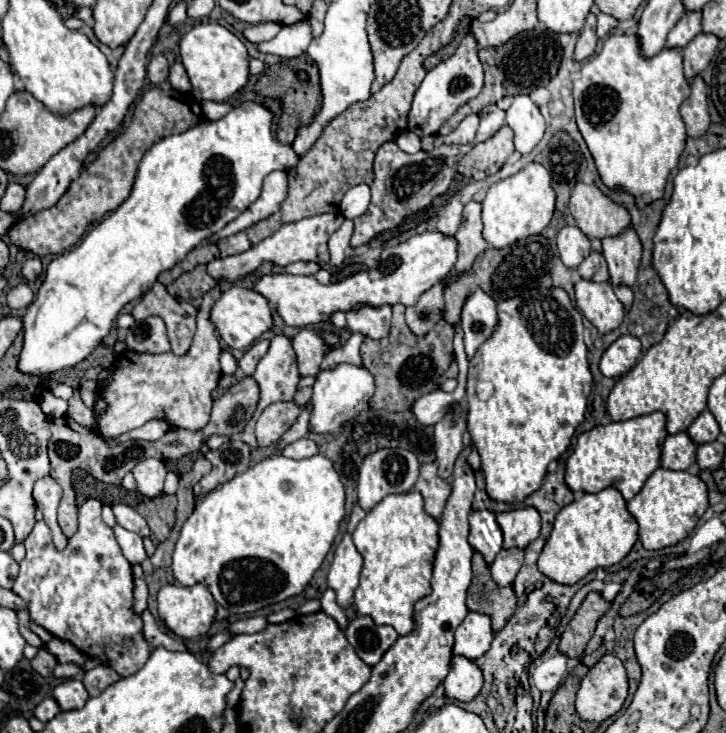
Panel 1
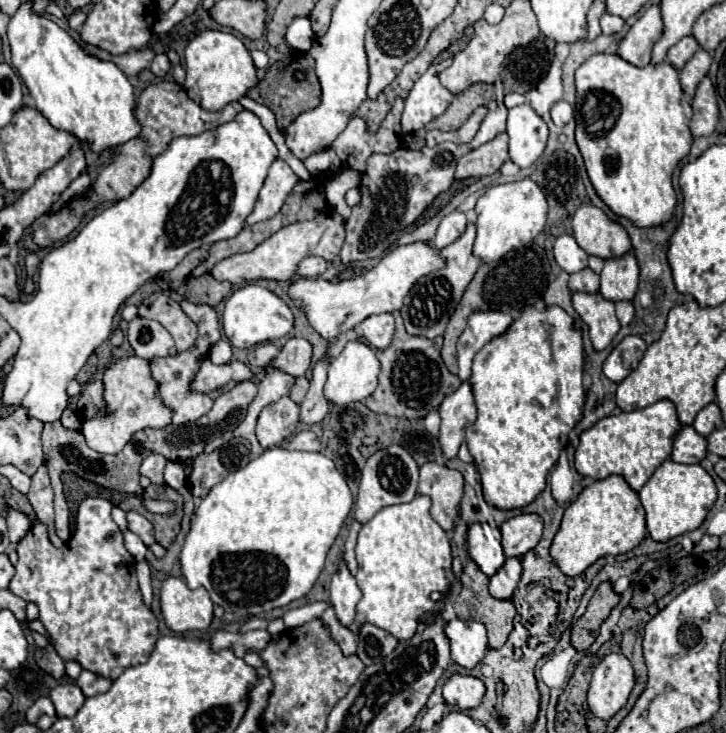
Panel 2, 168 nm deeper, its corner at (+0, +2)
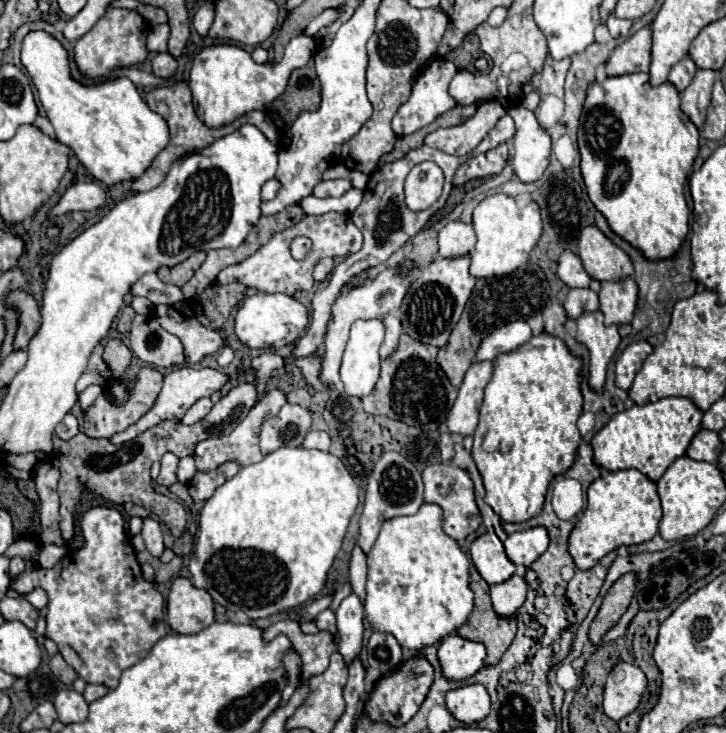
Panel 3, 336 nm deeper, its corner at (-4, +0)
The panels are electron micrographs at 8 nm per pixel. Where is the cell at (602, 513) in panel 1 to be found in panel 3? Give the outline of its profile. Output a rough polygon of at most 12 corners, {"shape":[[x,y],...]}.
{"shape":[[603,472],[569,536],[579,570],[659,532],[657,484]]}

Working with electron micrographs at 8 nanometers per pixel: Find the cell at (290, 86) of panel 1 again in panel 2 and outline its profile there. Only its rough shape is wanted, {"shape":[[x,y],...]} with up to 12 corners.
{"shape":[[287,56],[247,92],[279,130],[321,102],[315,60]]}

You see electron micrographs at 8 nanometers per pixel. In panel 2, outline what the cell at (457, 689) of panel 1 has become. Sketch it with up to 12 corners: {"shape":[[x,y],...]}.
{"shape":[[453,674],[443,686],[445,702],[461,710],[479,706],[485,684]]}

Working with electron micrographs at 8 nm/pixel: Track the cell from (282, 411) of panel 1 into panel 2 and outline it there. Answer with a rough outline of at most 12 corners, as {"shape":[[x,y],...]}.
{"shape":[[283,396],[261,410],[257,440],[273,448],[297,424],[299,406]]}

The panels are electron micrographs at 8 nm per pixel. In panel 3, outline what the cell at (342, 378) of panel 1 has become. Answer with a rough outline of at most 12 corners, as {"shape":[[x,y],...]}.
{"shape":[[383,318],[357,320],[341,362],[347,396],[379,380]]}

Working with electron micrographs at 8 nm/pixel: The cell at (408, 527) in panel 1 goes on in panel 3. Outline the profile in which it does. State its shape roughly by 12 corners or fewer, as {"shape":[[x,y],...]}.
{"shape":[[423,504],[367,554],[365,616],[401,648],[455,634],[469,558]]}

